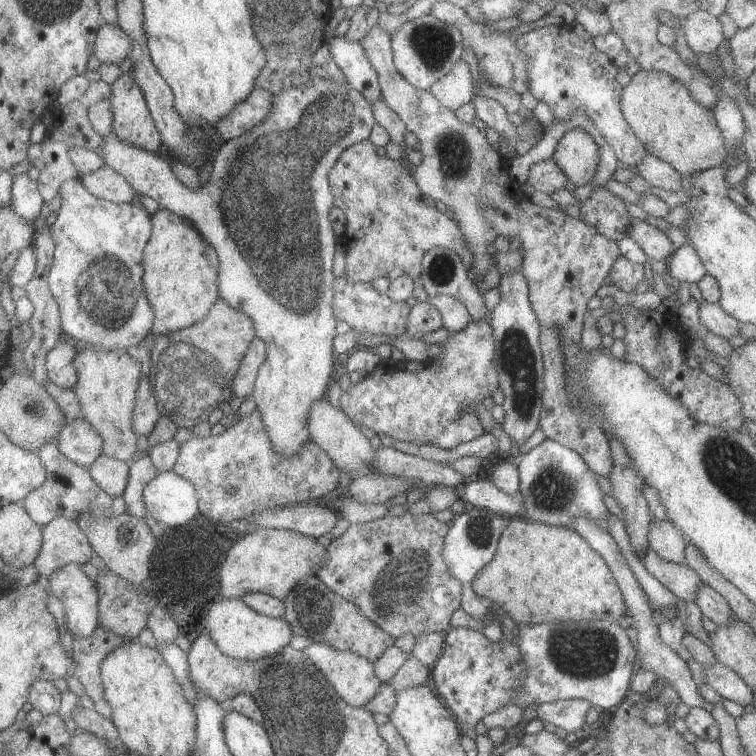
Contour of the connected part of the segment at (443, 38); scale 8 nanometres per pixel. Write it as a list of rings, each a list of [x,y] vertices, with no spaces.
[[[432,13],[406,22],[393,35],[395,62],[400,72],[414,86],[432,91],[432,86],[455,70],[464,58],[466,36],[458,26],[439,20]]]

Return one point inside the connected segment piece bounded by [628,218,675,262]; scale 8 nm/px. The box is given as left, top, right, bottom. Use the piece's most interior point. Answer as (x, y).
(656, 245)

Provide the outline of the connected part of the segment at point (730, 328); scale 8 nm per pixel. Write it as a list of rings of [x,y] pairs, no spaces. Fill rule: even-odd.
[[[703,301],[698,306],[700,322],[716,336],[730,339],[740,335],[740,322],[729,316],[719,303],[709,304]]]

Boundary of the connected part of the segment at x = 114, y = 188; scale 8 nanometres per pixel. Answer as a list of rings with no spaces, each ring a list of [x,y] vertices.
[[[104,166],[102,170],[94,173],[82,173],[80,177],[88,186],[88,190],[100,199],[116,202],[116,204],[139,201],[140,193],[112,166]]]

